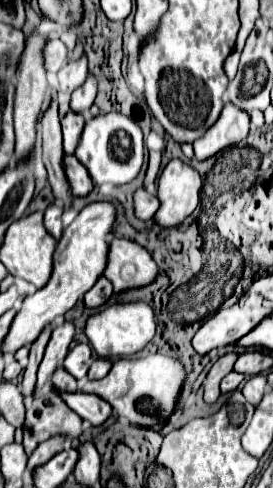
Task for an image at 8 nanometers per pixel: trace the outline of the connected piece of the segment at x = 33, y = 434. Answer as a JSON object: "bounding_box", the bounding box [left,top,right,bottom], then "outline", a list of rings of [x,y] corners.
{"bounding_box":[23,391,83,455],"outline":[[[45,391],[29,403],[23,425],[23,447],[27,455],[31,455],[39,443],[55,435],[65,435],[67,439],[75,441],[81,437],[81,433],[83,421],[79,415],[75,415],[75,411],[71,411],[71,407],[65,405],[59,393]]]}

